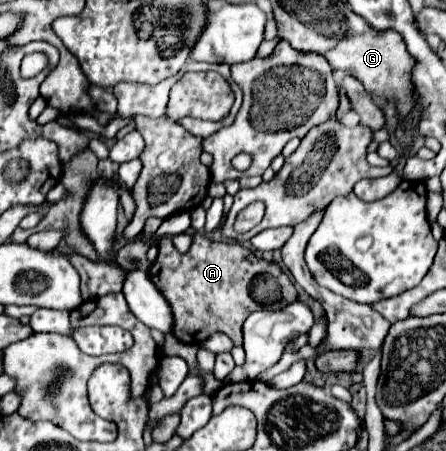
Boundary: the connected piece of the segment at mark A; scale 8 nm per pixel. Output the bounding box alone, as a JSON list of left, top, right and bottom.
[150,233,298,347]

